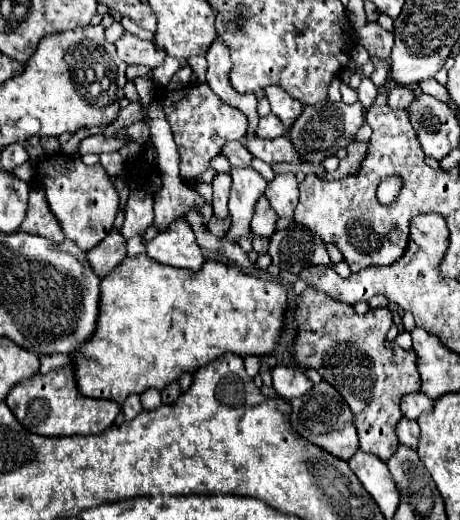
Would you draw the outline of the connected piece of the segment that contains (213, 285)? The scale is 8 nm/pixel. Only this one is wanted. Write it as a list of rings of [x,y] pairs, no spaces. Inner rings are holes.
[[[144,253],[126,257],[100,281],[100,303],[94,333],[78,349],[68,353],[78,391],[86,397],[110,399],[122,405],[130,393],[140,395],[150,387],[164,389],[168,383],[176,381],[182,371],[194,373],[194,369],[224,353],[236,353],[240,357],[268,355],[274,351],[282,331],[286,299],[286,287],[246,275],[242,269],[220,261],[206,261],[200,271],[184,271],[164,267]]]

